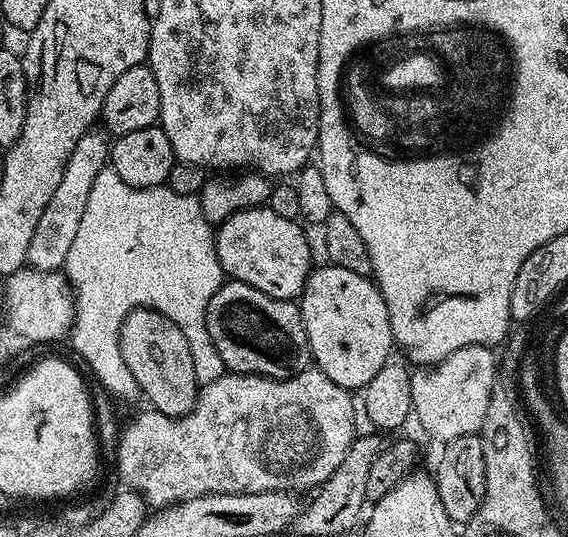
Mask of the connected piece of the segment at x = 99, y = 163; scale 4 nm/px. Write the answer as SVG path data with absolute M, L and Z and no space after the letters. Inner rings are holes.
M91 128L78 140L75 150L70 154L70 160L63 171L62 182L54 190L54 197L42 212L37 229L30 240L27 251L27 263L40 272L59 271L65 262L66 254L70 252L71 243L78 234L79 223L82 222L83 211L86 210L87 199L94 179L98 178L103 167L110 158L111 139L109 133L102 128Z

